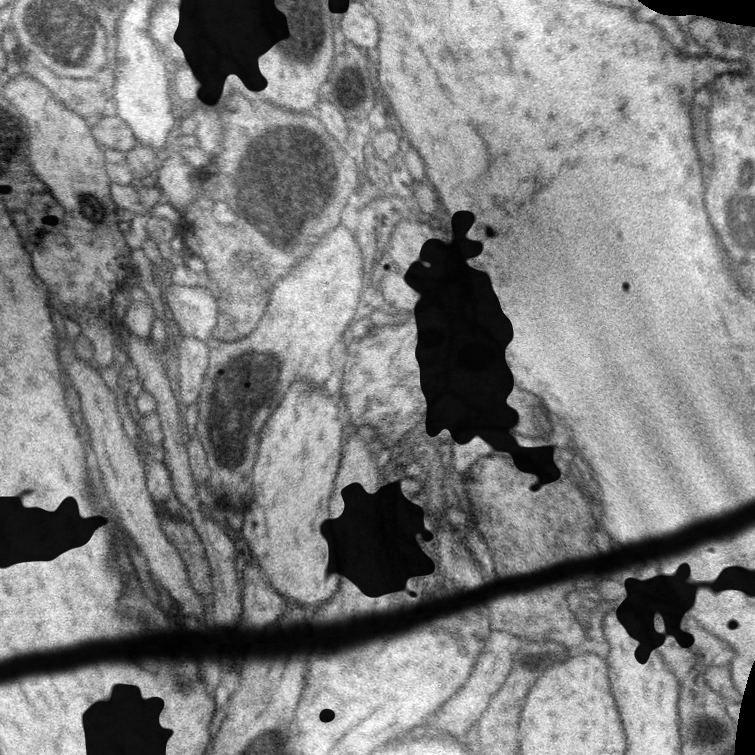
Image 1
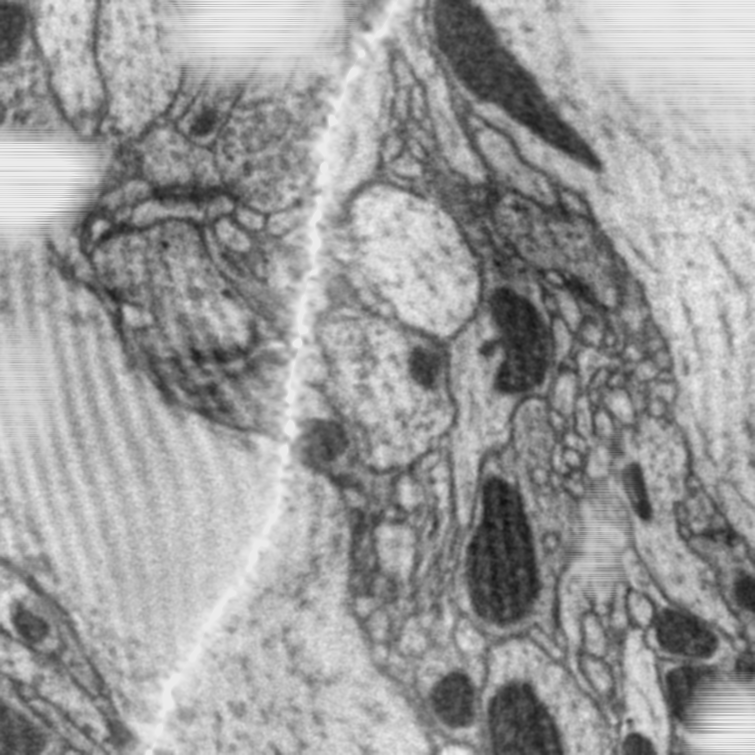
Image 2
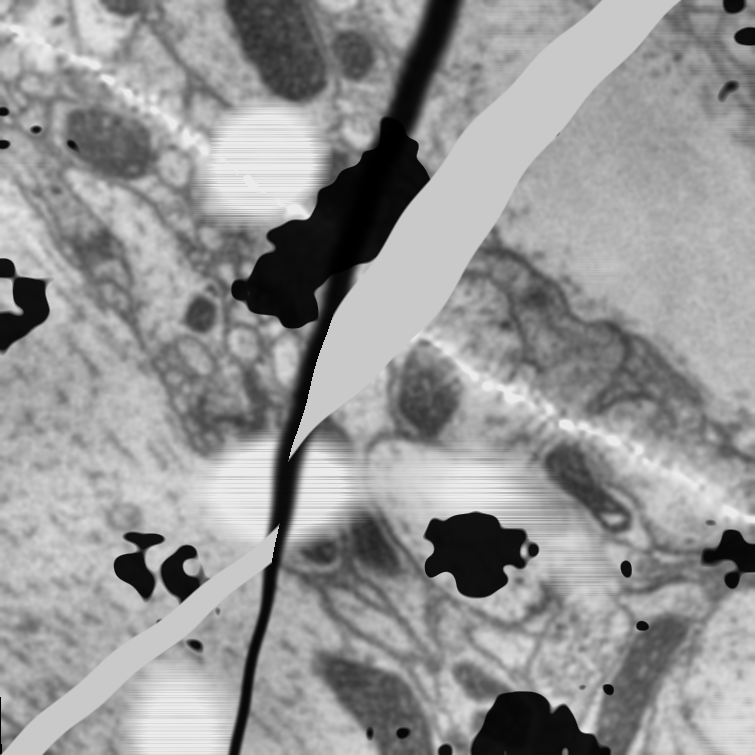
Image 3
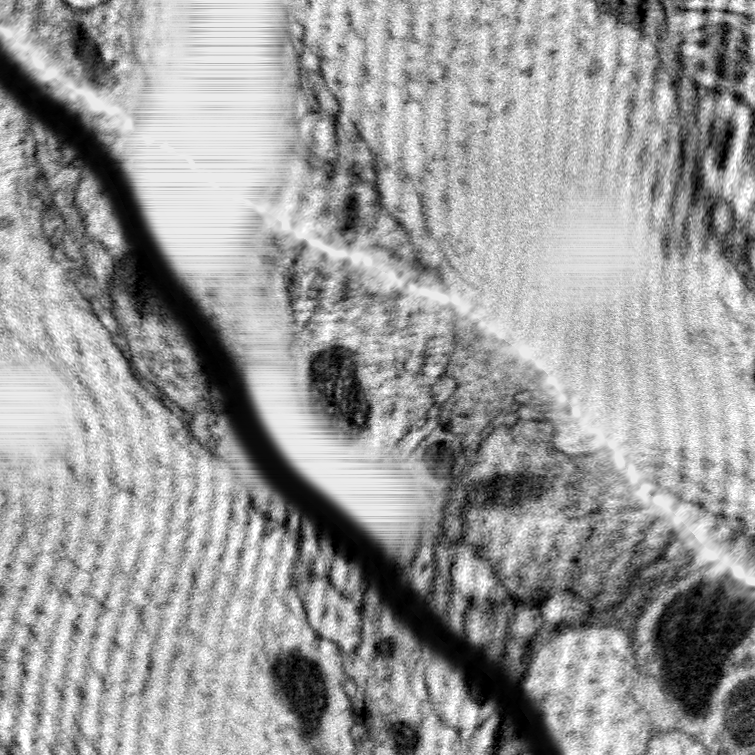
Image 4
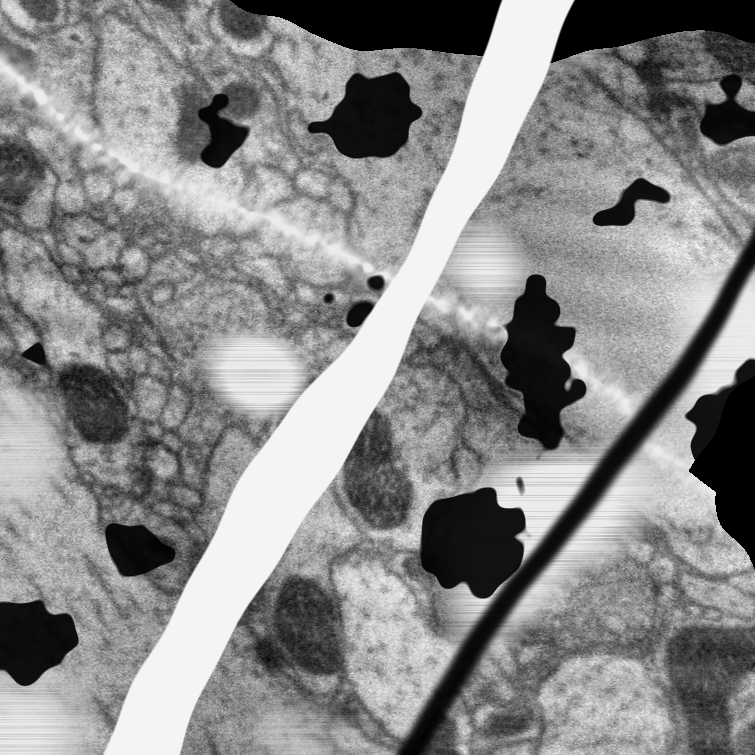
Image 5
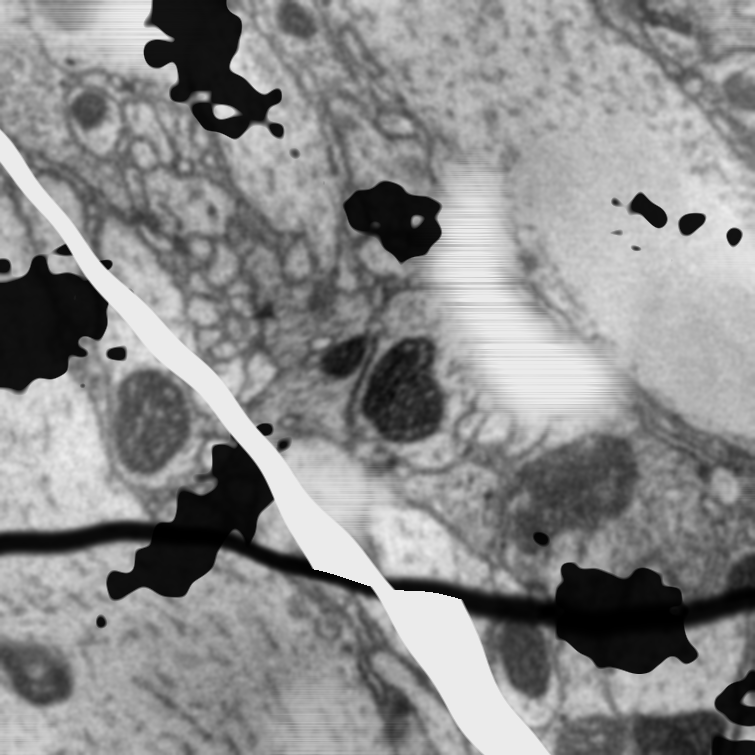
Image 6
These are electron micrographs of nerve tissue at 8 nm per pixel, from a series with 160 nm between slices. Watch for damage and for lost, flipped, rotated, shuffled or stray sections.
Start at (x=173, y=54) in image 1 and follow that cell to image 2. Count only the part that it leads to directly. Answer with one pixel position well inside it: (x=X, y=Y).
(x=599, y=675)

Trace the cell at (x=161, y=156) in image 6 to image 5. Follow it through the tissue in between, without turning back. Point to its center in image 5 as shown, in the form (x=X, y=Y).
(x=59, y=156)

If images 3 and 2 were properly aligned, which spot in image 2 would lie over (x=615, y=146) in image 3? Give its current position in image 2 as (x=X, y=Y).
(x=182, y=588)

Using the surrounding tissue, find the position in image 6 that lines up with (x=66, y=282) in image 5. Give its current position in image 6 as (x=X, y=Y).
(x=152, y=247)

